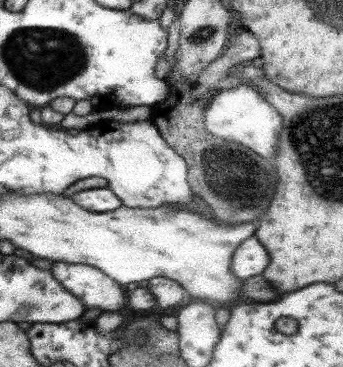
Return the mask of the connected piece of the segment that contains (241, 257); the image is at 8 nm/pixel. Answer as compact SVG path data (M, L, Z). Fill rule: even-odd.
M248 237L234 249L230 257L230 270L234 277L243 280L260 275L268 263L270 259L266 249L262 249L254 237Z

